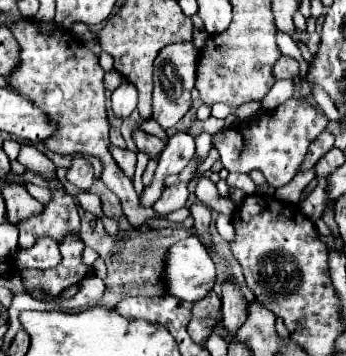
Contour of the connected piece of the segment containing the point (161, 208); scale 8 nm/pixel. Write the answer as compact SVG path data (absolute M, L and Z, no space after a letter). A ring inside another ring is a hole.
M191 160L189 166L185 166L179 174L179 182L173 186L167 186L161 194L161 198L153 204L153 210L165 218L167 214L171 214L177 208L183 208L187 204L187 182L193 178L193 170L195 170L195 162Z

